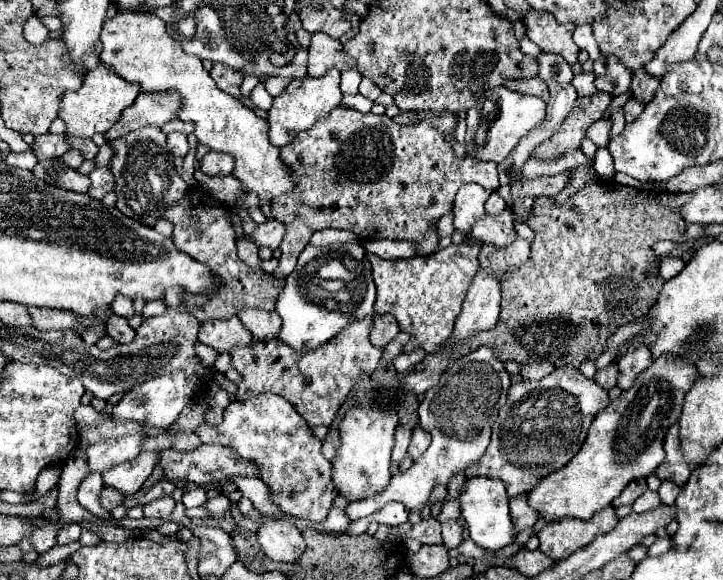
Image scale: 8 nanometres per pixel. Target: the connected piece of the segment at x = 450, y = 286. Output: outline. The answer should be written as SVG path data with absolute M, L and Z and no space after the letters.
M449 245L431 257L411 257L411 259L381 259L367 253L373 267L373 281L377 285L375 313L391 313L399 329L411 335L405 351L423 347L427 353L435 353L453 333L455 317L463 305L463 297L479 269L477 255L479 245Z

